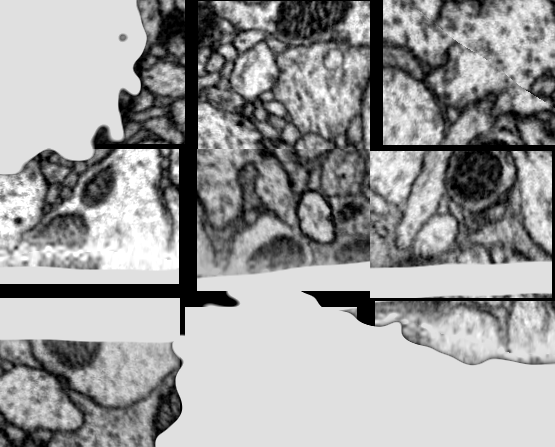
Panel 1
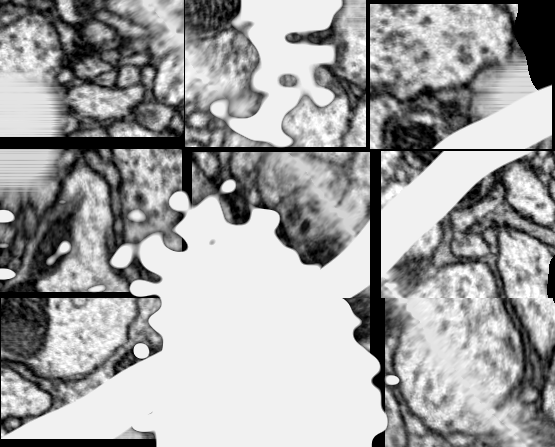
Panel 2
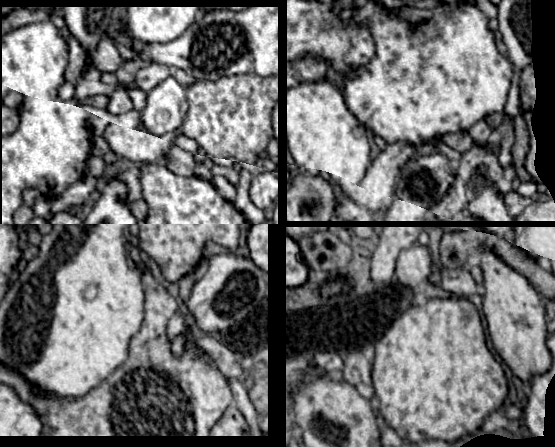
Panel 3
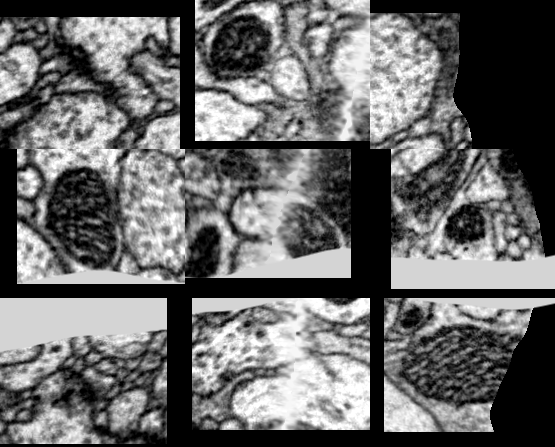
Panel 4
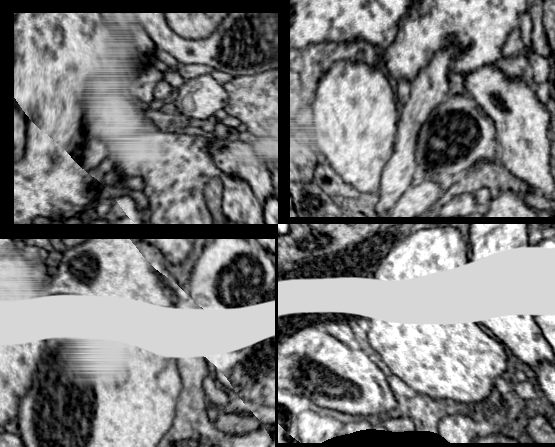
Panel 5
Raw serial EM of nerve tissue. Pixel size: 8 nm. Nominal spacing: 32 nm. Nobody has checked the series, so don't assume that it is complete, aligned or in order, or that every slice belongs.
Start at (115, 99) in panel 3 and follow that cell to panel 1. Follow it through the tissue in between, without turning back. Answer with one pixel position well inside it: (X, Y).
(216, 62)

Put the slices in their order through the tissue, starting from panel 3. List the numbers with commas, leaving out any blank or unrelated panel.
3, 2, 1, 5, 4

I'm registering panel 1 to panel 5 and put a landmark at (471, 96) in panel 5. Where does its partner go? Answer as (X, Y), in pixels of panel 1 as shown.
(516, 132)

